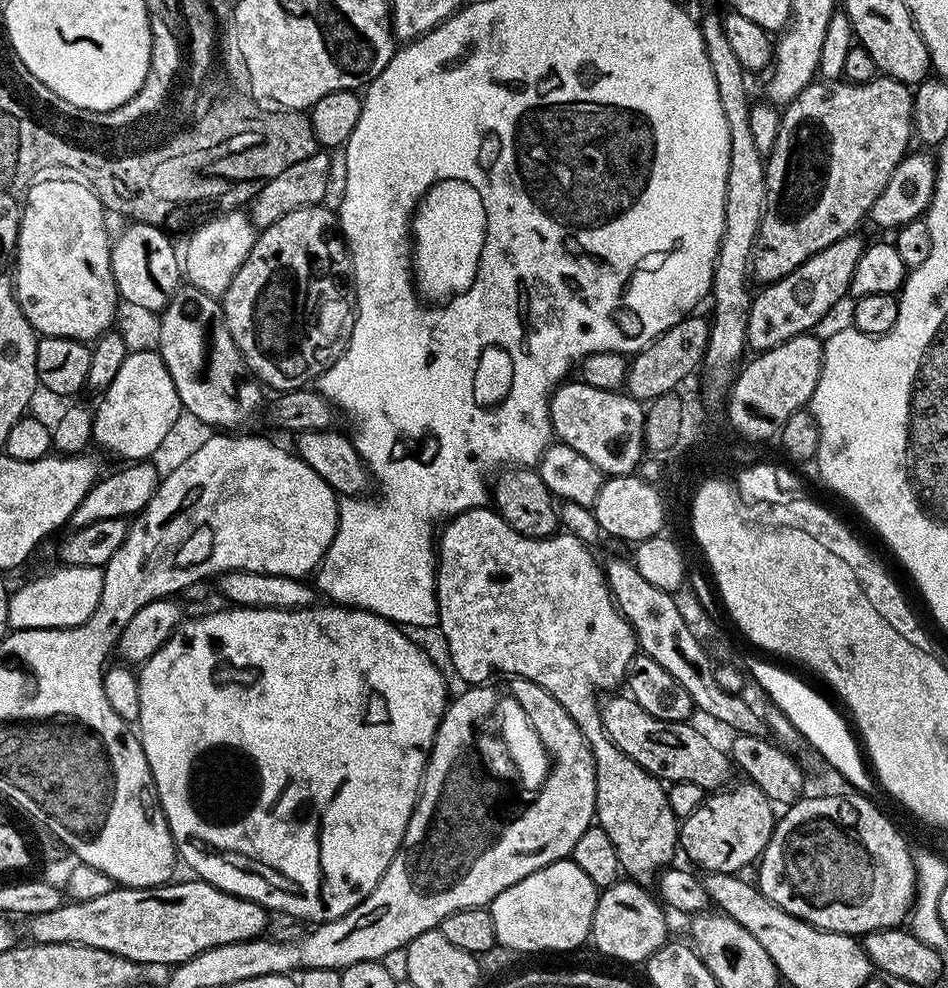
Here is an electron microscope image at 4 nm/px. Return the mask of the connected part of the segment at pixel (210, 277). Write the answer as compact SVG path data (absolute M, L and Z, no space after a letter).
M237 210L213 215L196 230L188 240L188 249L183 249L182 252L183 275L191 287L217 298L223 297L234 274L238 274L242 262L246 262L256 241L258 229L252 224L247 211Z

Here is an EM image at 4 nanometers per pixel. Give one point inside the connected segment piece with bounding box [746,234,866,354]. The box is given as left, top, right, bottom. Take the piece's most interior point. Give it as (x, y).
(779, 312)

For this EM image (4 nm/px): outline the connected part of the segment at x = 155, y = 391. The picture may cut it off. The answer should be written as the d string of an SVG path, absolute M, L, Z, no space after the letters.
M156 350L129 351L99 402L100 409L96 408L93 415L92 440L121 456L124 462L144 462L152 458L182 417L174 378L170 378L170 370L166 370L166 362L162 362Z

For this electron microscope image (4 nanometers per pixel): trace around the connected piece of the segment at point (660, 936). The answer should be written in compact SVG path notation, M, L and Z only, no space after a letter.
M620 878L597 895L590 940L591 943L596 943L596 948L602 955L636 964L639 960L640 963L647 961L649 956L669 943L665 909L661 901L653 893L652 897L644 888L647 887L643 883L631 878Z

